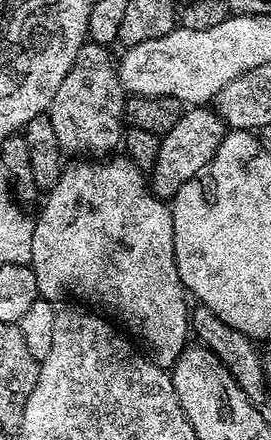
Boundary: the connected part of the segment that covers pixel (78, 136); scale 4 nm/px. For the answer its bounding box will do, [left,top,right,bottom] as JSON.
[47,41,127,156]

